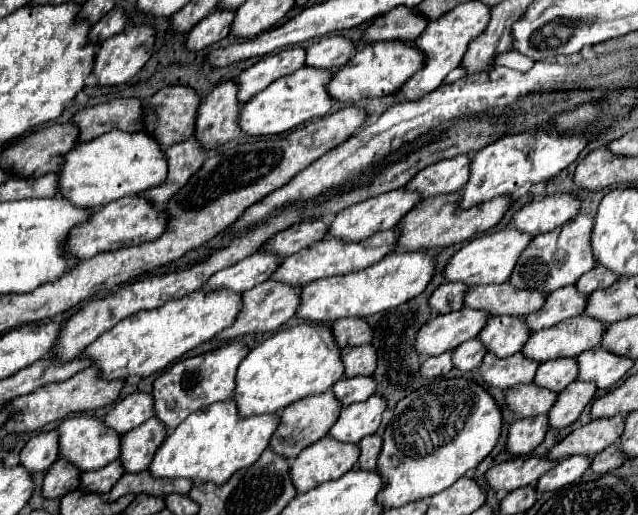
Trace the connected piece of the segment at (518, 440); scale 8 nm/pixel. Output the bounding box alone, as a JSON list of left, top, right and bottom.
[505,414,549,456]

